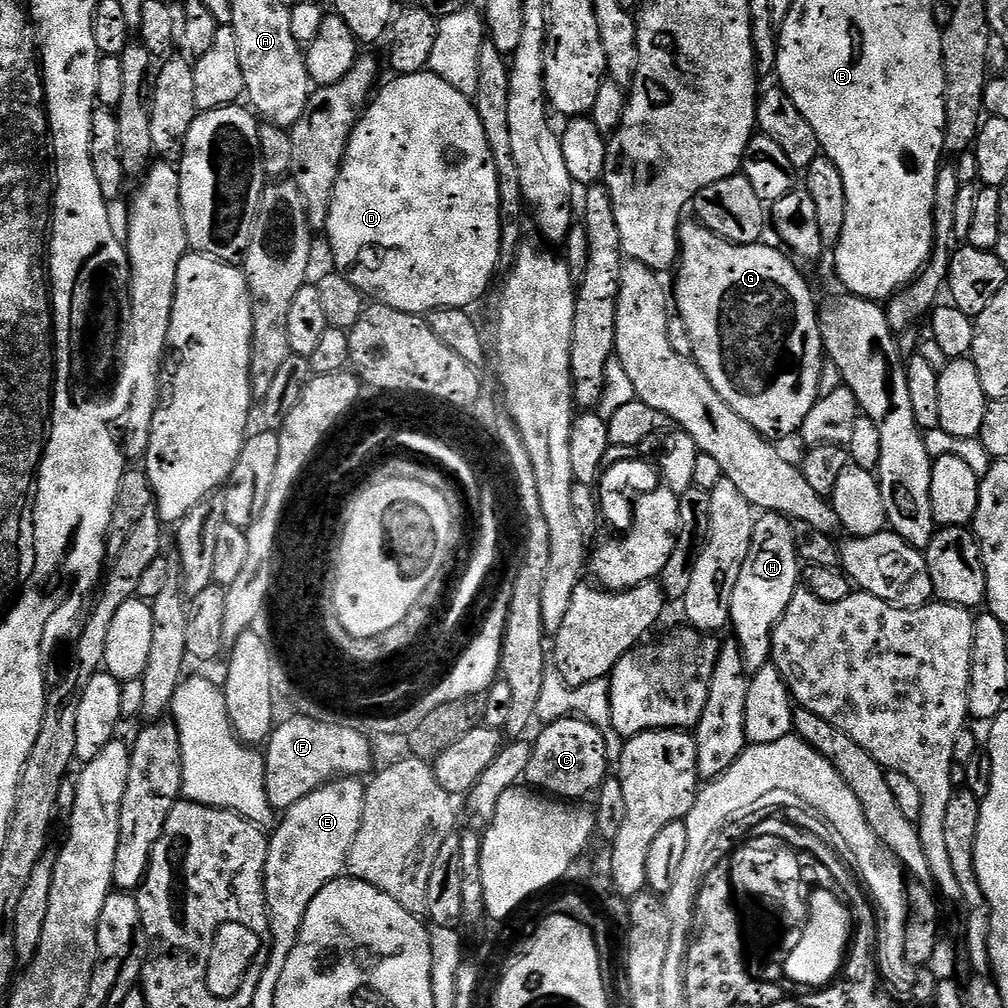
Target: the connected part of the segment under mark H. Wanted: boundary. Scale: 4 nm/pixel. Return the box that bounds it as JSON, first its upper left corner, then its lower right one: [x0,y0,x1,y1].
[730,511,802,674]

